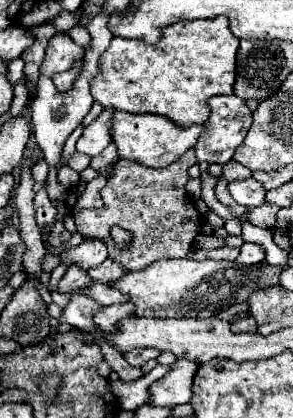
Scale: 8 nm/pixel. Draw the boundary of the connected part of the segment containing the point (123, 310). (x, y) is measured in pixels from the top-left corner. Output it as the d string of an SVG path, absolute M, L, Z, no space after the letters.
M130 302L114 304L114 306L104 306L102 310L94 312L94 320L98 322L98 326L102 326L106 330L116 330L116 324L122 318L132 316L132 310L134 310L134 304L130 304Z

